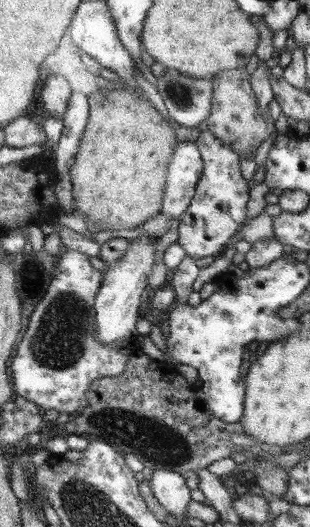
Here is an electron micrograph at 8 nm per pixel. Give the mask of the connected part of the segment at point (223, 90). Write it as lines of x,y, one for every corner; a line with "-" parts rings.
245,68
226,70
212,78
212,107
205,122
205,128
211,131
224,145
238,154
240,159
254,157
256,150
266,139
277,133
274,119
262,117
258,110
258,101
250,85
251,75

